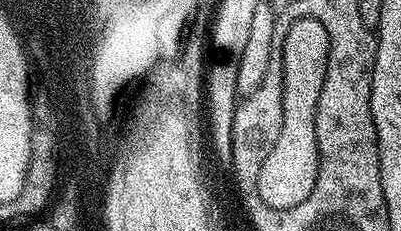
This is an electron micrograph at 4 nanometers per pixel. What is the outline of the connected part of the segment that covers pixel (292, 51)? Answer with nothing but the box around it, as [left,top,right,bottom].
[259,19,333,207]

